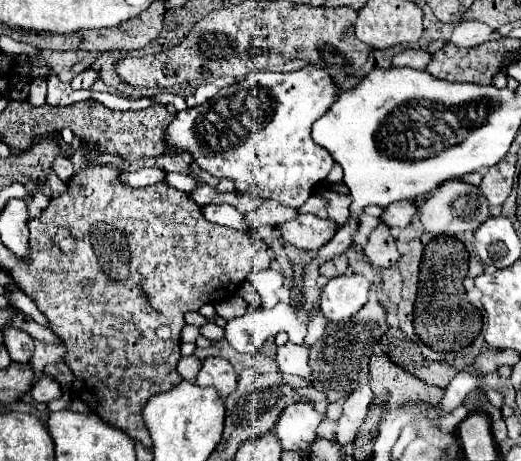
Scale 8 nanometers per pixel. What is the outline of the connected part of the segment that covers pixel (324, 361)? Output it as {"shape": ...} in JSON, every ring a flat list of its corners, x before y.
{"shape":[[369,300,357,316,343,320,343,322,331,322,325,330,325,334,311,346,309,364,313,368,315,386,319,390,335,394,335,400,351,394,357,386,367,384,369,378,369,358,373,354,373,348,377,340,389,330,387,324,387,310,385,304,379,300]]}

